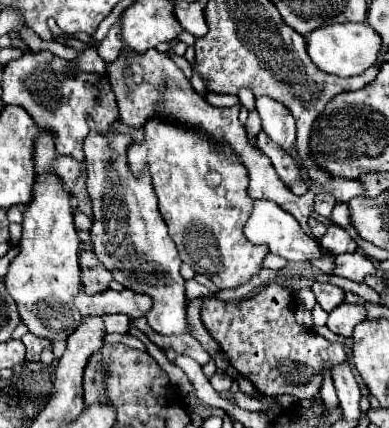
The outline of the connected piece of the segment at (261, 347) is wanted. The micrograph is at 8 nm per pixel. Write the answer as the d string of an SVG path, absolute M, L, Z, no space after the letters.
M269 284L249 300L223 302L205 298L201 318L213 338L219 342L225 358L255 384L263 396L291 394L313 398L323 384L323 372L347 362L343 344L329 342L295 322L293 294L283 284Z

